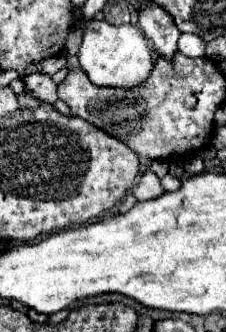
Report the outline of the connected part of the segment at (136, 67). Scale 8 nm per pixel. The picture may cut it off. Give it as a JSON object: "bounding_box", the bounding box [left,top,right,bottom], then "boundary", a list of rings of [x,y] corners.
{"bounding_box":[78,19,152,87],"boundary":[[[92,19],[82,37],[82,45],[78,51],[80,67],[86,71],[88,79],[94,85],[108,87],[134,87],[140,85],[152,69],[152,57],[148,49],[148,41],[142,31],[134,25],[110,25],[108,21]]]}

